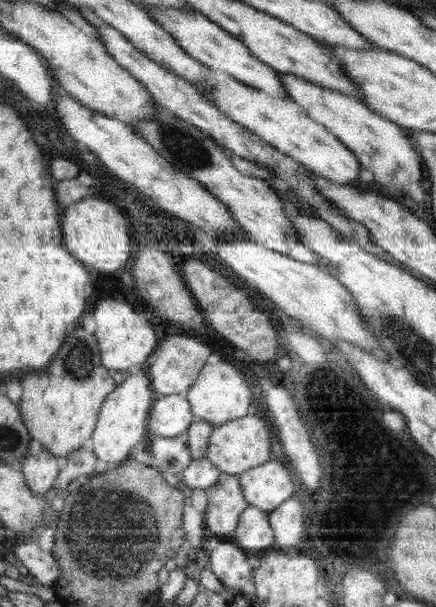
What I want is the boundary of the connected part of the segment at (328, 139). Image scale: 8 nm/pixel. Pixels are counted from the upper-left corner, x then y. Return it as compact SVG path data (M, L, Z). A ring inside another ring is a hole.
M213 70L213 76L217 78L219 85L213 89L205 88L205 92L230 119L249 128L279 151L285 152L332 183L353 185L355 181L359 181L362 165L353 150L349 149L325 124L313 120L309 112L295 100L290 97L285 99L273 97L266 91L249 87L248 84L223 71Z

